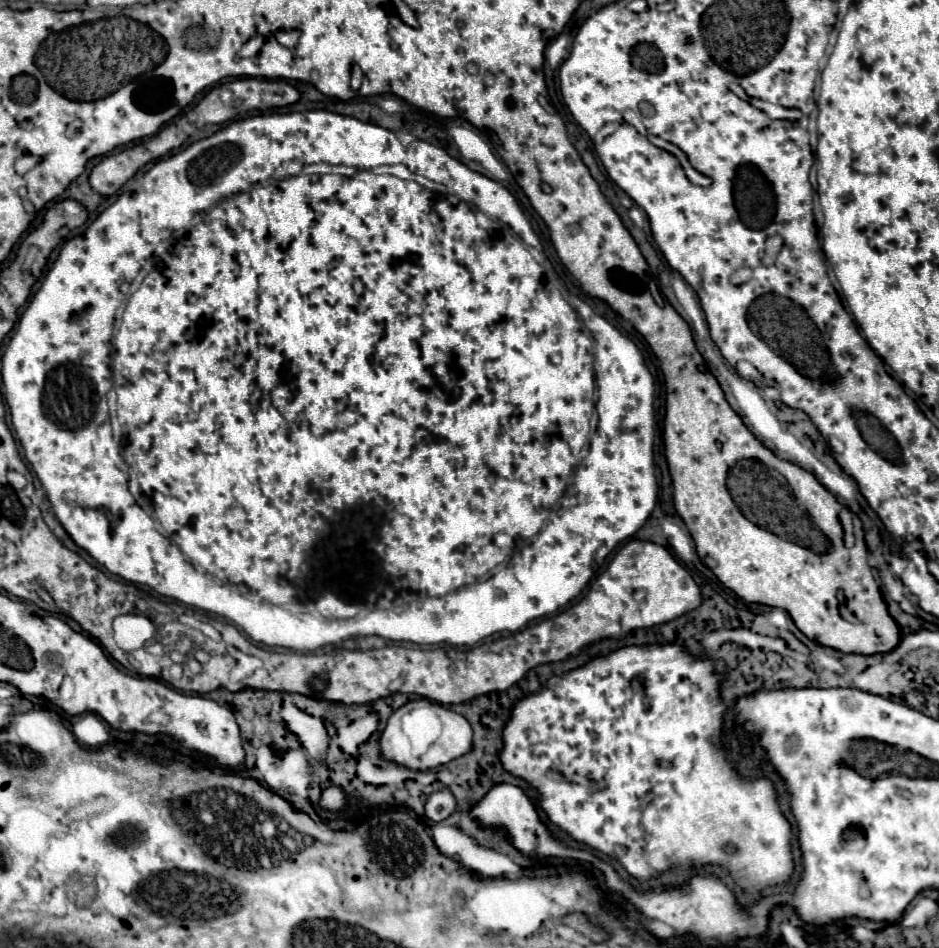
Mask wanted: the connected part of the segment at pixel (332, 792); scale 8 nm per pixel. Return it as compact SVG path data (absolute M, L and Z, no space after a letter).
M329 787L323 791L321 795L321 805L325 809L331 809L331 811L339 811L345 807L345 795L339 787Z

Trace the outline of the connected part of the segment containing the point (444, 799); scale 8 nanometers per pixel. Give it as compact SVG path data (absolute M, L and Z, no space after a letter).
M439 791L433 793L427 803L425 803L425 815L431 821L443 821L455 811L455 799L449 791Z

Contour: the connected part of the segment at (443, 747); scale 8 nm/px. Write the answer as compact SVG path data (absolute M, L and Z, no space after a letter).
M415 699L415 701L405 703L403 707L399 707L389 717L389 723L382 732L379 742L383 755L389 761L395 761L409 769L425 771L425 769L445 765L445 763L453 761L455 757L469 753L472 749L472 739L471 725L463 715L459 715L451 709L445 709L439 703L433 703L427 699Z

